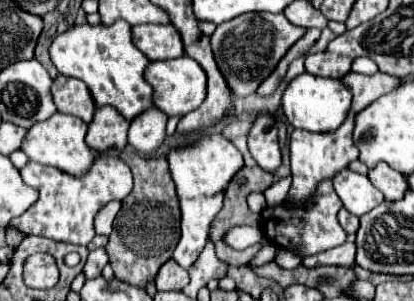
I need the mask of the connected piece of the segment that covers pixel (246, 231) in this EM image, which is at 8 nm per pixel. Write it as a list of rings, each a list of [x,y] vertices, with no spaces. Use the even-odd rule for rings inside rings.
[[[236,225],[232,229],[226,231],[226,235],[222,237],[224,243],[232,249],[246,249],[250,245],[256,245],[262,239],[262,233],[258,227],[244,227],[244,225]]]

